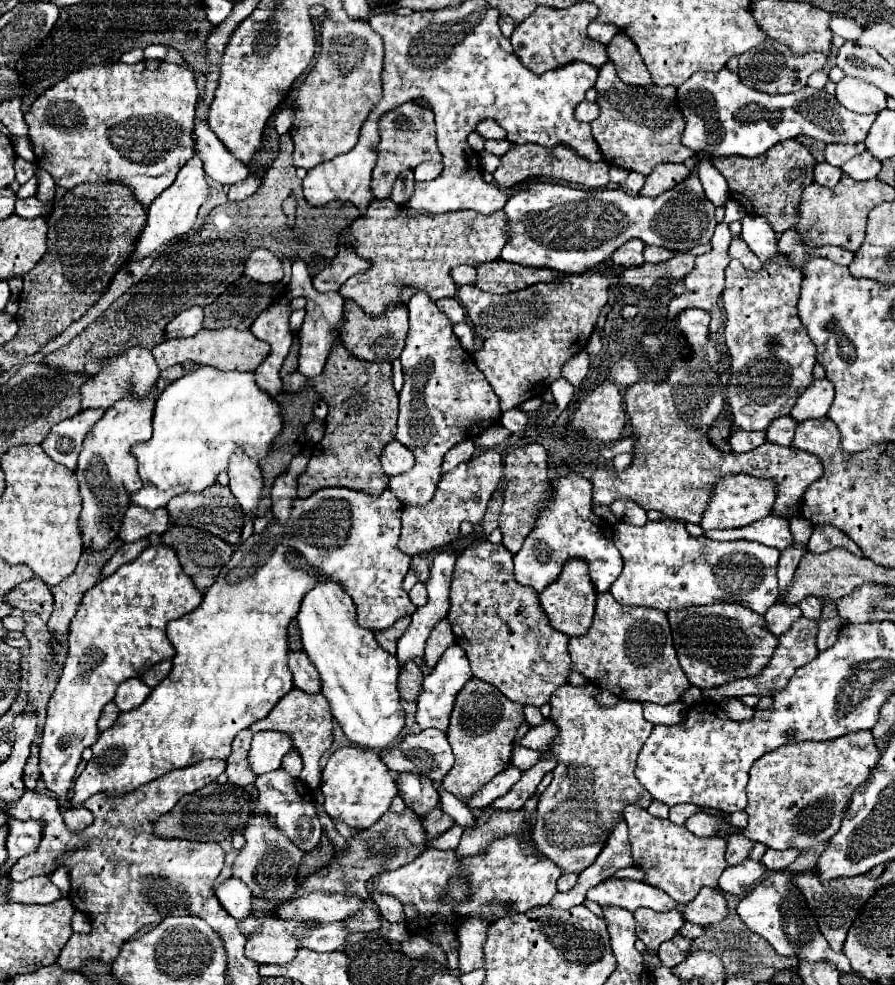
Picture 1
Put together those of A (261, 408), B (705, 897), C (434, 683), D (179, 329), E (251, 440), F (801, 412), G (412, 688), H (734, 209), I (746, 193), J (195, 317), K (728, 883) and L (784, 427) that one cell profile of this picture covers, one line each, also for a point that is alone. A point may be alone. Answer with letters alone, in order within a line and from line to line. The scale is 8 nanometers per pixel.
A E
B
C
D J
F
G
H
I
K
L

